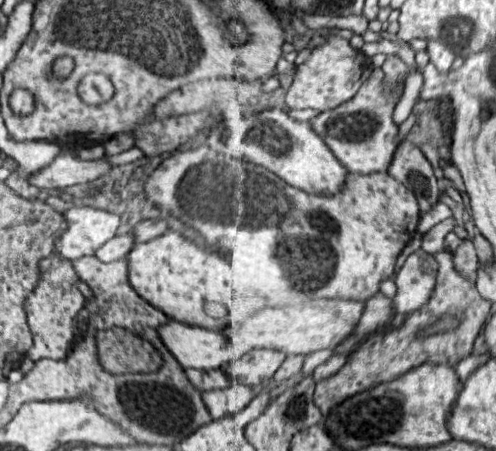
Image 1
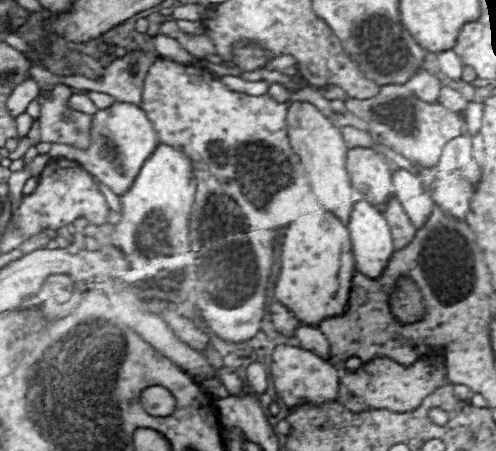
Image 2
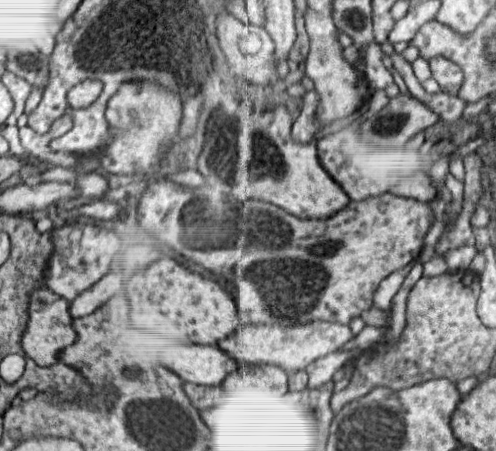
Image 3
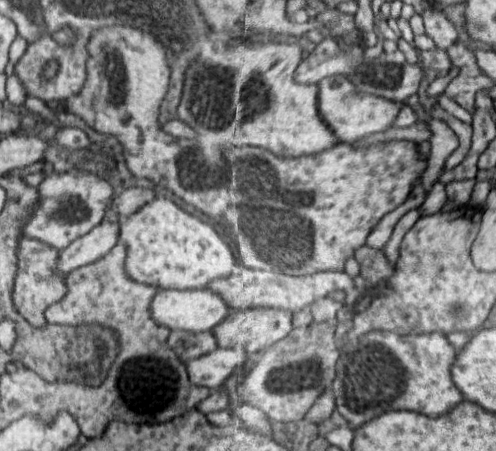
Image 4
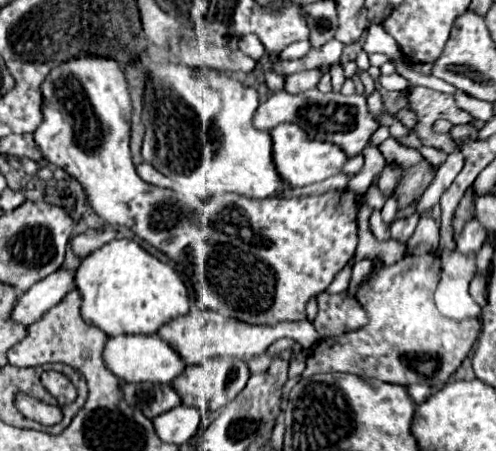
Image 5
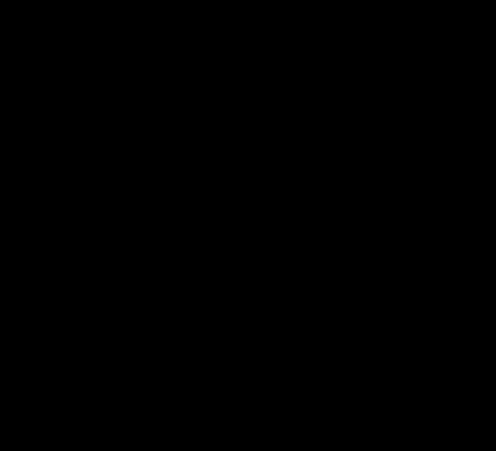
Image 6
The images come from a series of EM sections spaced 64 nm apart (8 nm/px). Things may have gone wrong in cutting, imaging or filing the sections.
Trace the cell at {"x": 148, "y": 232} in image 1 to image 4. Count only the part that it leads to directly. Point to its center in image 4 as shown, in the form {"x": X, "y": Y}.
{"x": 130, "y": 200}

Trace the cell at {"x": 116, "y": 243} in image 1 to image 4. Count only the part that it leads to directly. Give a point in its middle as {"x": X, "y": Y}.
{"x": 89, "y": 249}

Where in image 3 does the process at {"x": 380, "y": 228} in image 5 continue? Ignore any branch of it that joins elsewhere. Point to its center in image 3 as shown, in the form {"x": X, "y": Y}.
{"x": 436, "y": 266}

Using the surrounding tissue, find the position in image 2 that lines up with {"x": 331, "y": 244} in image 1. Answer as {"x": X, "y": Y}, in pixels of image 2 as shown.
{"x": 235, "y": 144}

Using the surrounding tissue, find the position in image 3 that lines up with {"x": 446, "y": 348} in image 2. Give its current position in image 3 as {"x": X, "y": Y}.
{"x": 79, "y": 392}

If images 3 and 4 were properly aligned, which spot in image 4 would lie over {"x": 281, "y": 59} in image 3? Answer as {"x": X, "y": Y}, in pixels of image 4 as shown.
{"x": 288, "y": 11}

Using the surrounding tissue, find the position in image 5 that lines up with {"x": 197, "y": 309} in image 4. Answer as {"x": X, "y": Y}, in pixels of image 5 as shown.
{"x": 158, "y": 359}

